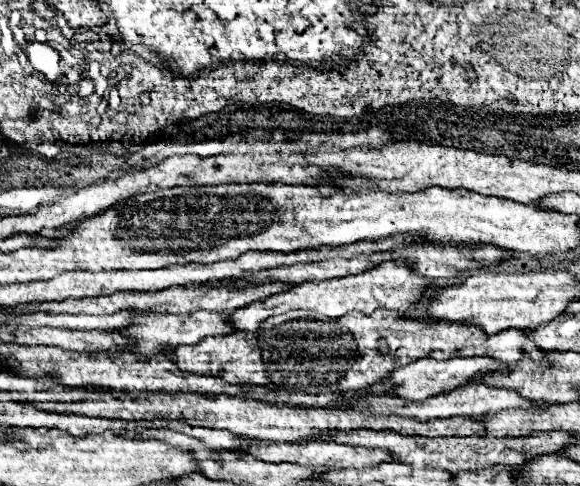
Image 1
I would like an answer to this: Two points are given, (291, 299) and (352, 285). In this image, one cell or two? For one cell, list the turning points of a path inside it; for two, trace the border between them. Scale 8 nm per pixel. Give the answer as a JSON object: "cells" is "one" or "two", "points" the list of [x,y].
{"cells":"one","points":[[322,291]]}

